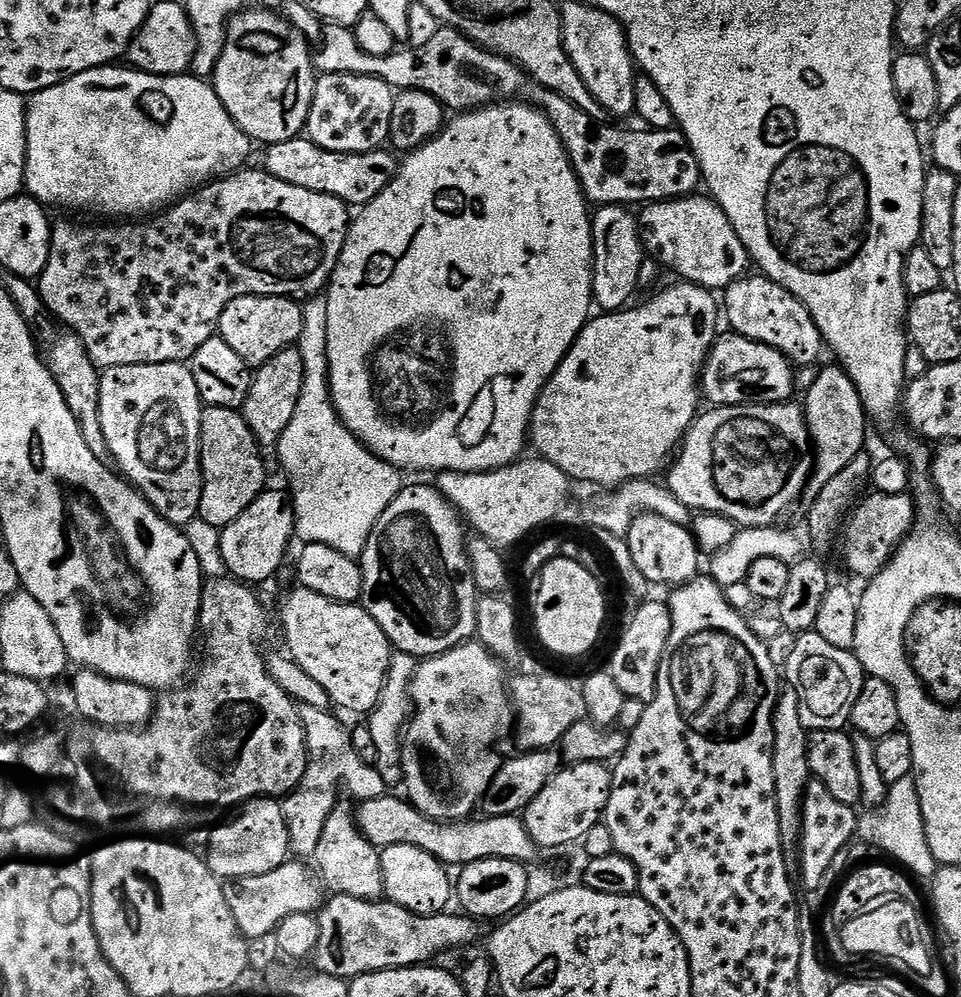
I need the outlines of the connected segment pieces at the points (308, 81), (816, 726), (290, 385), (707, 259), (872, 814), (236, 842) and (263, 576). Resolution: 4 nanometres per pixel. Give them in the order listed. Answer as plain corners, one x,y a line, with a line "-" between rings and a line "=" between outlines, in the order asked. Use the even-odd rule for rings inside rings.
272,10
239,12
229,20
226,36
224,49
210,80
230,118
234,118
234,122
253,142
260,143
261,140
264,146
297,139
308,123
318,79
308,41
287,18
=
814,630
799,633
797,640
800,641
793,646
792,653
788,656
786,680
790,687
797,691
802,722
812,732
821,732
822,730
839,732
847,729
852,718
854,702
858,702
858,694
862,694
862,686
866,679
860,659
856,657
855,651
847,652
838,650
838,646
830,646
830,642
826,642
826,638
822,638
=
296,346
274,354
274,358
255,369
242,415
246,426
250,426
254,438
262,446
275,446
282,434
286,434
286,426
290,426
290,418
294,418
294,409
298,407
298,394
302,394
303,377
302,354
=
707,195
663,200
647,205
641,212
644,213
638,216
640,238
647,255
657,256
666,267
673,268
681,281
709,290
723,290
735,280
744,279
749,271
750,257
746,246
742,246
742,238
730,226
730,218
=
911,776
902,778
902,782
888,785
884,803
879,808
865,811
857,819
856,834
859,843
869,844
870,847
877,848
878,851
885,852
888,856
893,856
893,858
888,858
895,861
901,869
911,873
913,877
931,878
935,876
938,865
926,842
926,830
922,822
922,810
916,793
916,781
=
275,799
249,800
236,814
233,820
220,822
225,824
217,823
208,840
206,859
215,876
219,876
221,881
231,882
270,874
270,870
278,870
278,866
286,863
290,856
287,822
281,805
=
261,492
234,522
230,522
221,531
221,552
225,560
227,575
249,586
264,584
284,564
288,556
288,547
294,544
296,535
296,512
292,508
289,493

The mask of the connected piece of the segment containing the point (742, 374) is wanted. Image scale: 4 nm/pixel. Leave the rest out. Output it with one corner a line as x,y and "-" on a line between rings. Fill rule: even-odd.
735,334
717,335
704,370
700,374
702,396
709,405
731,406
733,404
783,404
793,399
796,376
792,361
774,346
754,342

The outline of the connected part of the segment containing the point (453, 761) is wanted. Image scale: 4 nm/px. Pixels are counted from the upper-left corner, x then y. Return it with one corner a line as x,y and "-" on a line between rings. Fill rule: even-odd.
479,642
460,644
440,656
430,656
419,661
411,687
414,715
404,730
401,752
403,783
408,786
407,799
422,814
445,822
466,820
475,813
472,811
479,806
480,799
489,795
492,779
502,765
502,757
492,752
492,747
514,728
512,700
508,697
503,666
502,660

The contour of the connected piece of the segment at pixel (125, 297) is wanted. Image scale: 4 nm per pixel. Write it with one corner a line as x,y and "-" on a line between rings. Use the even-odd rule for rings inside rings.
241,170
231,176
226,176
218,180
205,184
203,188
179,199
175,204
171,205
167,210
161,211
153,224
140,224
144,222
124,222
121,228
87,228
84,224
75,224
72,220
56,220
52,225
52,241
50,242
50,258
46,262
46,270
42,270
42,274
38,277
38,287
40,289
40,297
44,299
44,307
57,321
61,320
63,327
67,331
72,332
75,336
82,338
82,346
86,346
86,350
90,354
90,358
95,362
96,367
103,370
105,368
113,368
114,366
134,366
135,364
174,364
177,362
191,361
194,350
198,350
198,346
202,346
202,342
206,342
211,336
217,335
220,327
220,319
226,310
226,306
230,306
230,302
234,302
243,296
287,296
289,298
307,298
309,296
319,296
327,289
331,278
332,271
336,269
338,258
344,249
344,243
348,237
348,229
350,227
349,205
343,204
338,198
334,198
330,194
318,194
310,190
302,190
302,186
290,186
290,182
282,182
282,178
274,178
269,172
257,170
257,172
248,172
249,170

